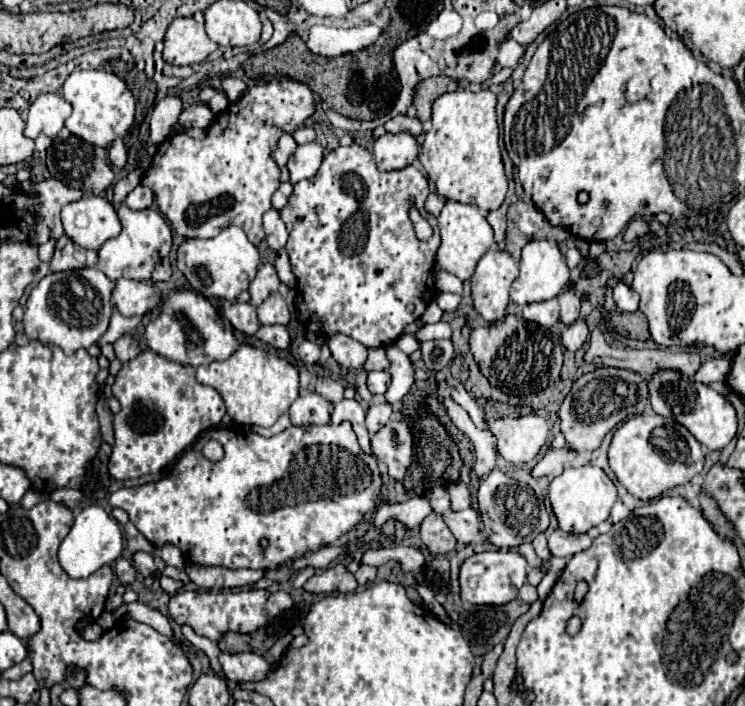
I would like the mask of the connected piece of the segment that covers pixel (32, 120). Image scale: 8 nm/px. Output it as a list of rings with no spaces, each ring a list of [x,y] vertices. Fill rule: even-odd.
[[[40,94],[34,104],[30,106],[30,114],[26,120],[24,134],[28,138],[36,138],[38,134],[46,134],[54,138],[62,126],[64,120],[70,116],[72,106],[58,94]]]

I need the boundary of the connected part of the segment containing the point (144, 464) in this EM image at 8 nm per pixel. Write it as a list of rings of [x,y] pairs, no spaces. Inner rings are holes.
[[[150,350],[142,352],[134,360],[122,364],[120,372],[116,374],[116,382],[112,386],[112,392],[122,404],[122,410],[114,416],[116,444],[112,448],[112,456],[110,456],[110,464],[108,464],[110,476],[116,480],[140,478],[146,474],[160,472],[170,462],[174,462],[188,446],[192,446],[200,432],[218,426],[222,416],[226,414],[226,406],[224,406],[224,400],[220,398],[220,394],[216,394],[216,390],[212,390],[210,386],[196,382],[196,370],[192,366],[184,366],[184,364],[166,360],[164,356],[158,356]],[[186,384],[192,386],[190,398],[186,398],[182,394],[182,386],[186,386]]]

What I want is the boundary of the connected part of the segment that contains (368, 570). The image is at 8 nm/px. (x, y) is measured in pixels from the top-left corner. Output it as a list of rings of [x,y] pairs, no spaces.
[[[360,564],[358,572],[354,576],[356,576],[356,580],[358,580],[360,586],[366,586],[366,584],[370,584],[370,582],[376,580],[376,568],[374,566],[366,566],[366,564]]]

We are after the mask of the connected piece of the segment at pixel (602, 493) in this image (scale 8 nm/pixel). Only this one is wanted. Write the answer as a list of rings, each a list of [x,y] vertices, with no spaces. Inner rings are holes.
[[[580,466],[580,468],[568,468],[568,470],[564,470],[564,474],[554,478],[550,482],[548,498],[550,498],[552,510],[558,518],[560,530],[582,534],[582,532],[588,532],[590,528],[598,526],[600,522],[604,522],[610,516],[610,510],[618,496],[616,496],[614,482],[606,476],[606,472],[602,468]]]

